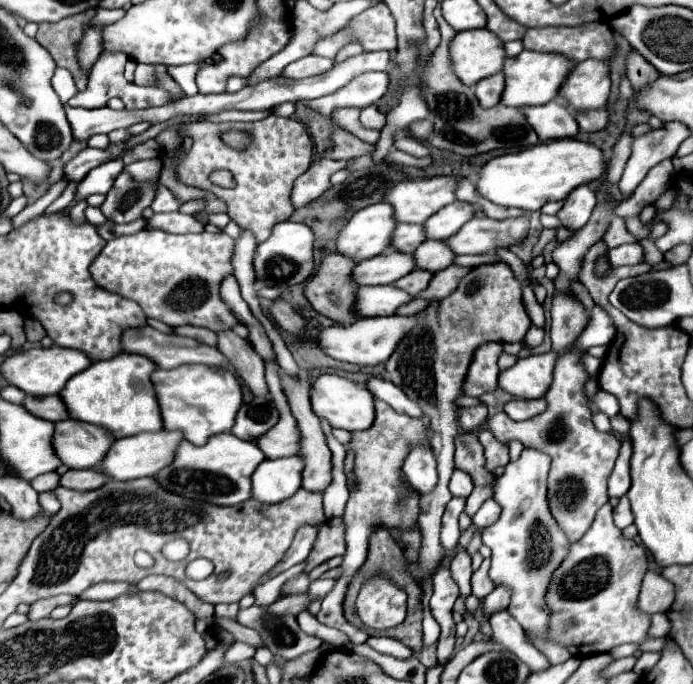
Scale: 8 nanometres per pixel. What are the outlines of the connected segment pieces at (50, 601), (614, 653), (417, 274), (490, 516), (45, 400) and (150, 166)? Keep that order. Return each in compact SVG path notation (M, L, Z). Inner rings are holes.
M62 594L62 596L52 596L52 598L44 598L44 600L38 600L30 606L30 612L28 612L28 618L30 620L38 620L38 618L46 618L50 616L50 612L56 608L56 606L64 606L64 604L74 604L76 598L74 596L68 596L68 594Z
M625 644L612 649L609 654L615 659L632 656L639 650L636 644Z
M416 268L416 270L412 270L408 276L396 280L396 286L398 286L398 288L404 288L404 290L406 290L408 294L412 294L412 296L418 296L420 292L424 292L424 290L428 288L428 282L432 280L432 276L434 276L434 272Z
M486 500L486 502L482 504L482 508L474 514L472 522L474 522L480 530L484 530L486 526L494 524L494 522L498 520L498 516L500 516L500 506L498 506L494 500Z
M26 396L24 406L28 406L28 410L34 416L42 416L44 420L50 422L60 422L70 418L66 404L60 396Z
M152 158L152 160L142 160L142 162L136 162L136 164L130 164L126 170L132 174L134 180L150 182L150 180L156 180L160 168L162 168L160 158Z

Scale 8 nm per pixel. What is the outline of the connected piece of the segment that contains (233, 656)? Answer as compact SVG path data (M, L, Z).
M236 642L236 644L226 652L224 662L228 662L228 664L236 664L236 662L242 662L242 660L246 660L246 658L252 658L254 652L256 652L256 650L248 648L248 644L244 644L244 642Z

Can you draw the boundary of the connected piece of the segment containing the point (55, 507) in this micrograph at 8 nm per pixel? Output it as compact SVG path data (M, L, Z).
M50 490L50 492L42 492L42 494L38 496L38 500L40 500L40 506L42 506L46 512L50 512L50 514L56 514L56 512L60 510L60 502L58 502L56 494L52 494L52 490Z

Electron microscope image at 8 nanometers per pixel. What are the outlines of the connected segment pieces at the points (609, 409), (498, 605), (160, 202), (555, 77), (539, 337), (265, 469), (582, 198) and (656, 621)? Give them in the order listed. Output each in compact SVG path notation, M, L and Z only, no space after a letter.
M598 390L594 396L592 396L592 402L598 406L600 412L604 412L606 416L616 416L618 414L618 400L614 394L606 392L606 390Z
M494 588L494 592L482 600L482 614L486 618L504 608L508 608L508 588Z
M160 186L158 196L156 196L154 204L152 204L152 210L154 212L176 212L178 208L180 208L180 202L168 192L168 188Z
M522 50L514 58L506 58L504 62L504 74L506 74L506 88L504 88L504 106L536 106L536 104L546 104L554 100L566 82L568 74L572 72L574 64L562 54L554 52L534 52L534 50Z
M532 325L526 334L525 340L529 347L534 348L543 342L544 336L545 331L543 328Z
M302 456L264 460L252 474L252 498L260 502L282 502L302 488Z
M584 184L564 200L564 206L558 210L556 216L564 228L580 230L582 224L590 220L594 206L596 206L596 194L590 190L590 186Z
M655 613L650 616L652 621L649 636L652 638L666 637L671 628L671 623L665 613Z

